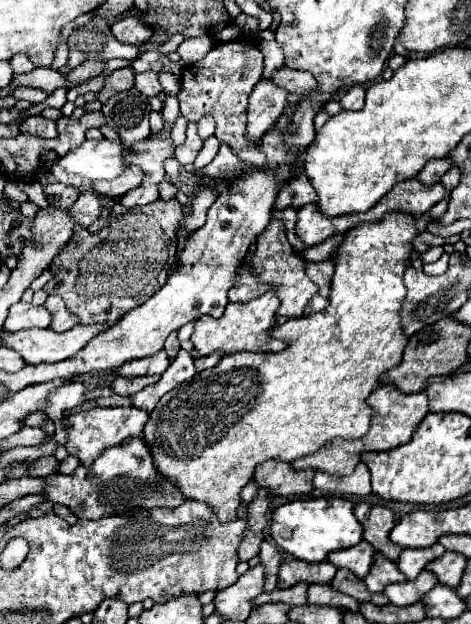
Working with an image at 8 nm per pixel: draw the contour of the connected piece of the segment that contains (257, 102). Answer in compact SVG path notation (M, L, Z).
M263 80L255 86L249 96L247 108L247 138L251 144L261 142L263 134L275 126L277 118L283 114L287 104L287 92L275 86L271 80Z

